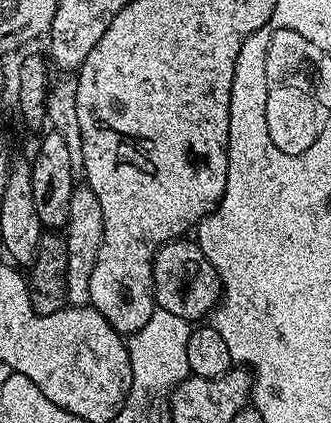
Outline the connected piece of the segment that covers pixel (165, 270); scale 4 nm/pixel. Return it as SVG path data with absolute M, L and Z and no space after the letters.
M186 236L175 238L156 252L153 295L157 309L172 312L172 316L180 316L187 324L194 324L214 310L223 292L216 268L205 258L197 241L188 239Z

